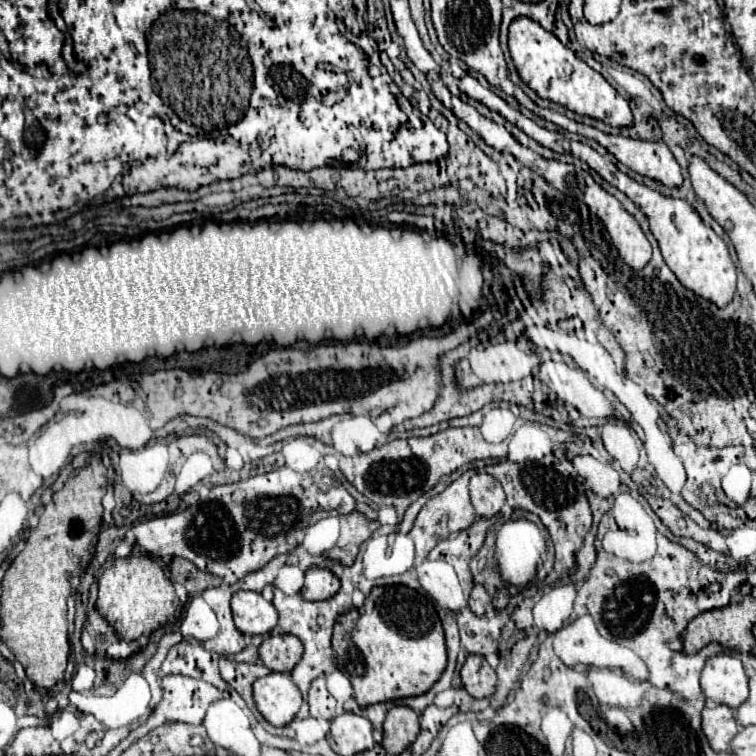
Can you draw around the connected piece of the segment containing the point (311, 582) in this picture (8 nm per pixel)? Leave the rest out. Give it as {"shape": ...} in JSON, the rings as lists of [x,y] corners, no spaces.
{"shape":[[[313,567],[305,573],[305,585],[301,595],[305,601],[325,601],[339,591],[339,579],[329,569]]]}

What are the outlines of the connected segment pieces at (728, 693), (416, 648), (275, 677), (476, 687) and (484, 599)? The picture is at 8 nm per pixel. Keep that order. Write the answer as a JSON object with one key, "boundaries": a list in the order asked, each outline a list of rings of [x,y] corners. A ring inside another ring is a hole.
{"boundaries":[[[[733,655],[711,657],[701,675],[701,689],[711,703],[737,709],[749,697],[741,661]]],[[[405,585],[375,587],[361,609],[339,617],[333,631],[339,671],[351,681],[359,707],[427,693],[447,667],[445,633],[433,599]]],[[[269,673],[253,685],[257,709],[273,727],[289,725],[301,709],[303,697],[297,685],[285,673]]],[[[479,655],[467,657],[461,669],[461,679],[463,679],[463,689],[475,699],[491,697],[497,685],[495,669],[485,661],[485,657]]],[[[475,585],[473,591],[471,591],[471,597],[469,597],[469,609],[475,613],[475,615],[485,615],[487,611],[487,605],[491,603],[490,595],[487,595],[485,587],[481,585]]]]}

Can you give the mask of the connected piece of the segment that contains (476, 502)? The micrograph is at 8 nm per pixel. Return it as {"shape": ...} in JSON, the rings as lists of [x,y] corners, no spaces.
{"shape":[[[487,473],[473,475],[469,489],[471,489],[471,503],[479,517],[489,519],[497,515],[505,505],[505,493],[501,483]]]}

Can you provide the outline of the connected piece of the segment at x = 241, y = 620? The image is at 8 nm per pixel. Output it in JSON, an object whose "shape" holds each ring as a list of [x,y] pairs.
{"shape":[[[239,591],[231,599],[235,627],[245,635],[263,635],[277,625],[277,609],[261,593]]]}

